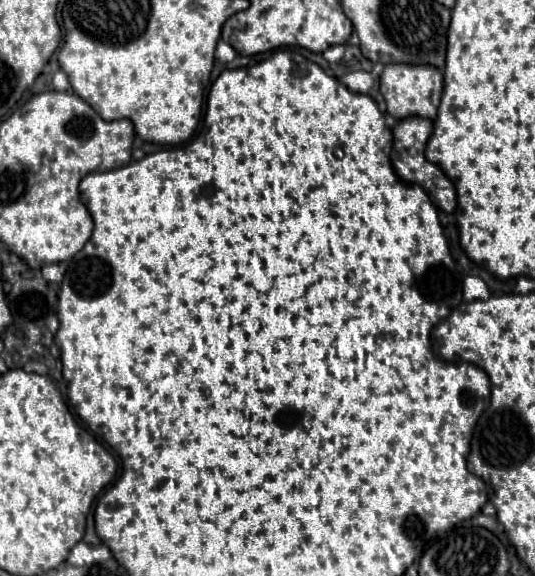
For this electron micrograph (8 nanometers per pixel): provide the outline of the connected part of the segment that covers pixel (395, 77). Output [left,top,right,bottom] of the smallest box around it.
[381,65,443,121]

